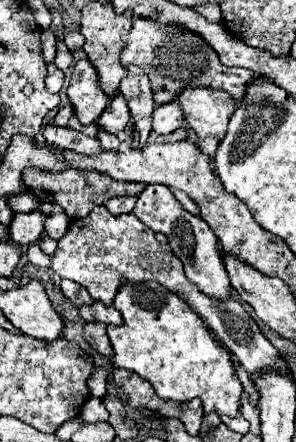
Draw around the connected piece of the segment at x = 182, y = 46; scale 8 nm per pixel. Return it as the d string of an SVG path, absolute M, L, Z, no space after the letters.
M133 20L133 28L121 52L121 64L123 66L135 64L143 68L143 72L151 80L155 104L171 102L179 92L179 88L189 86L219 88L229 92L235 102L241 102L247 92L247 86L257 78L251 70L229 68L219 64L219 58L215 56L213 48L209 44L203 44L199 36L183 32L183 28L159 28L159 24L151 24L151 20Z

